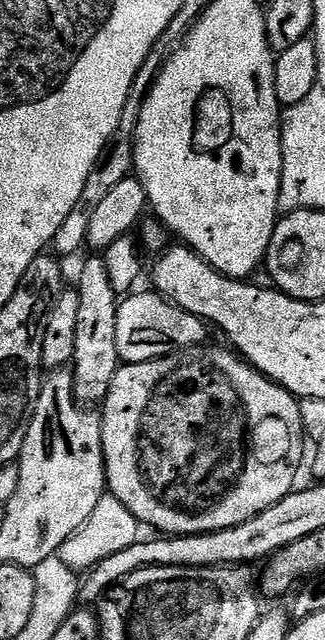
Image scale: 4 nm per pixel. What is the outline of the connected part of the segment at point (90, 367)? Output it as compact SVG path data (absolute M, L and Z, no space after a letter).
M89 255L81 265L75 288L79 295L79 319L75 322L75 355L71 362L73 393L85 407L97 407L104 402L107 391L123 362L115 343L119 295L111 287L104 256Z

